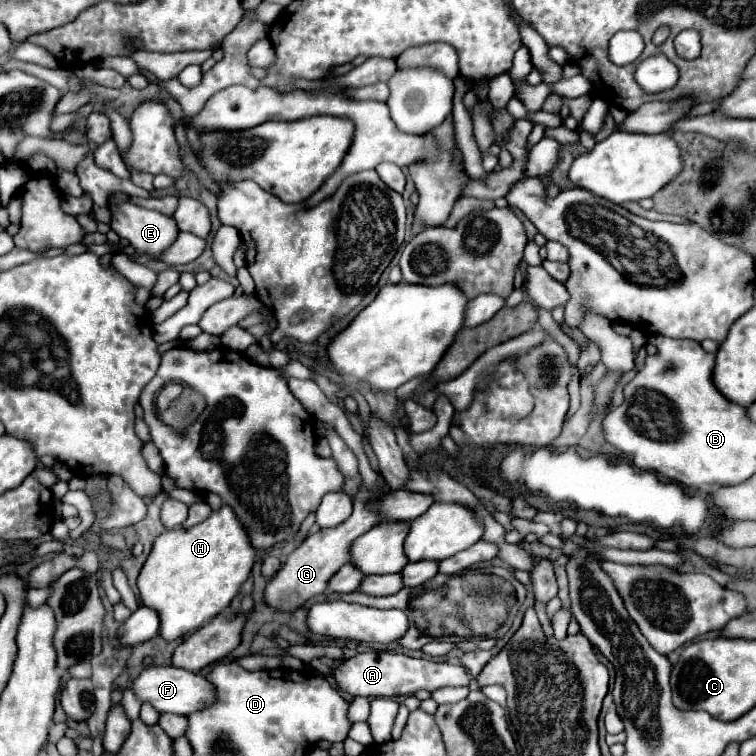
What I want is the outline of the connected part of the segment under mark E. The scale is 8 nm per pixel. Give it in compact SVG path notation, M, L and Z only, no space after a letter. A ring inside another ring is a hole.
M113 196L111 204L109 204L109 210L111 210L111 228L123 238L127 240L139 256L145 256L149 260L159 260L161 254L175 242L177 234L179 234L179 228L177 228L177 222L173 216L163 216L161 212L157 210L147 210L147 208L137 208L135 204L129 204L127 202L127 196Z

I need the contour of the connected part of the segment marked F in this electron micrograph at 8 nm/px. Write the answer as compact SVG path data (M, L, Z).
M145 666L133 680L129 680L127 688L133 690L139 702L149 702L161 714L173 712L187 716L189 712L195 712L197 708L203 708L209 700L213 700L213 688L209 688L209 682L201 674L175 666Z

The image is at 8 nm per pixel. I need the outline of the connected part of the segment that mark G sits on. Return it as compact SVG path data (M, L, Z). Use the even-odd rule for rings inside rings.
M361 486L359 494L355 498L355 510L353 514L341 522L335 528L323 528L315 534L309 534L301 546L297 546L289 556L287 562L281 566L281 570L267 582L267 588L263 592L263 600L269 608L279 610L279 612L295 612L297 608L301 608L309 598L323 594L327 590L327 582L329 578L345 564L349 562L349 546L351 542L361 536L363 532L367 532L369 528L373 528L373 514L365 512L365 500L369 500L371 492Z

